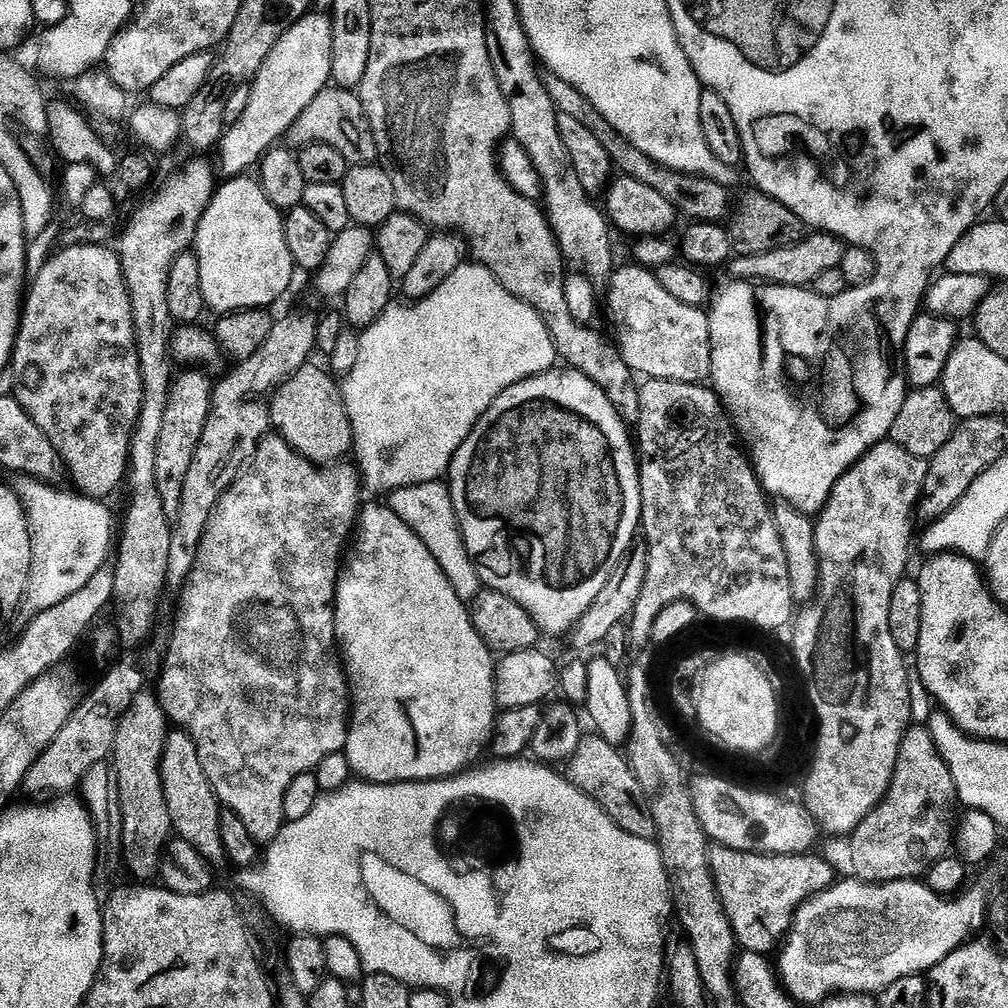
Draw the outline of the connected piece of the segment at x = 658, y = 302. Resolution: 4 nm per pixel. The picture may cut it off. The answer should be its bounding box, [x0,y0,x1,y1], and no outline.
[608,267,712,384]

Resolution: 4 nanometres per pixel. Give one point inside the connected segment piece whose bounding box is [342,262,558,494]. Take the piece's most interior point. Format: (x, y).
(427, 370)

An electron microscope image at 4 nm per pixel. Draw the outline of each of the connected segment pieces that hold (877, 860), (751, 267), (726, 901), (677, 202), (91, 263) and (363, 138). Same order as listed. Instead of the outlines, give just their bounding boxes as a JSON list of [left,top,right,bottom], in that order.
[[850,727,957,884],[726,234,845,288],[708,846,837,953],[590,112,734,224],[10,242,144,498],[290,86,379,165]]

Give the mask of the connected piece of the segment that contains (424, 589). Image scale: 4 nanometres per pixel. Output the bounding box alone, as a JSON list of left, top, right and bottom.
[334,503,498,784]

